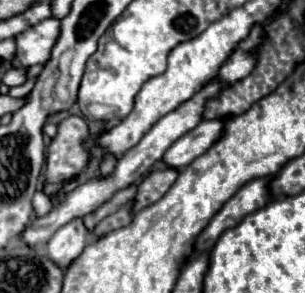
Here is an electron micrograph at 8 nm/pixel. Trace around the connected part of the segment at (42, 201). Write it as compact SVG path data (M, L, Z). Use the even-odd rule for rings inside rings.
M40 190L34 194L34 212L38 214L38 216L44 216L44 214L48 214L52 208L54 208L54 204L52 204L52 200L46 196L46 194L42 194Z

